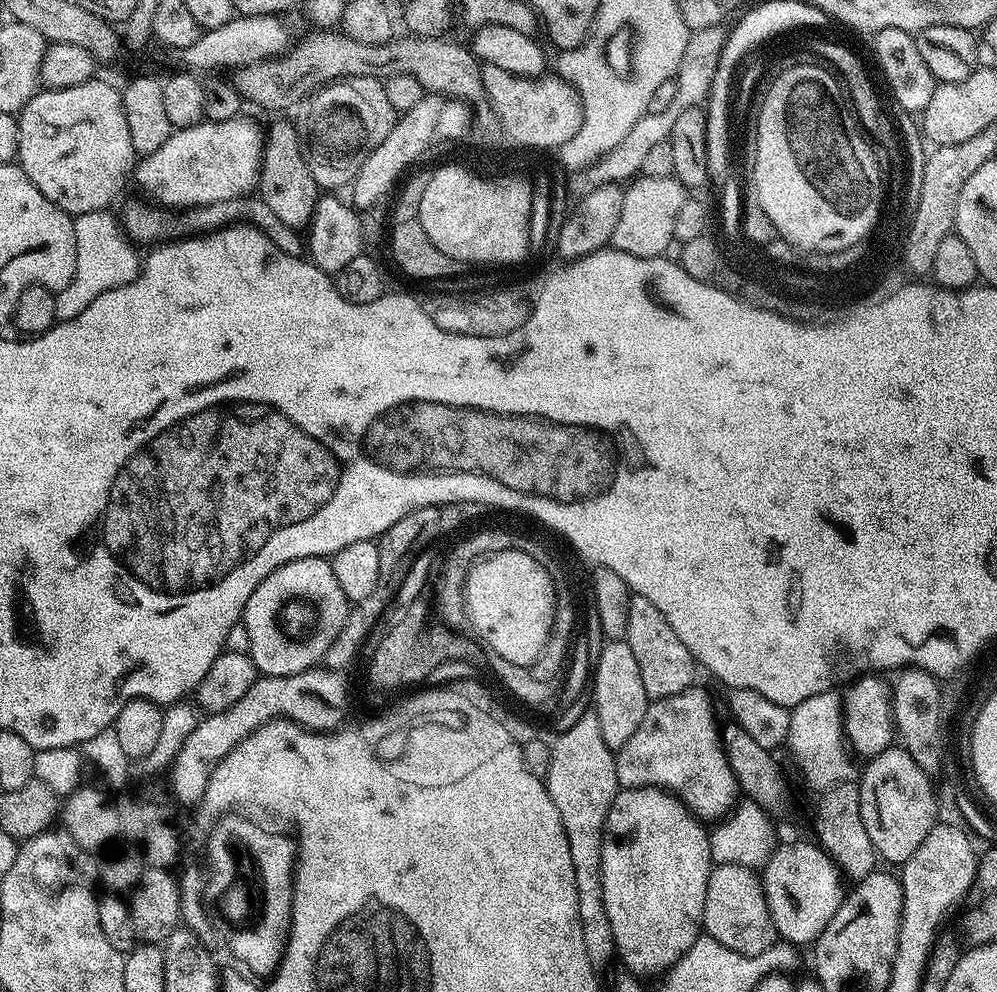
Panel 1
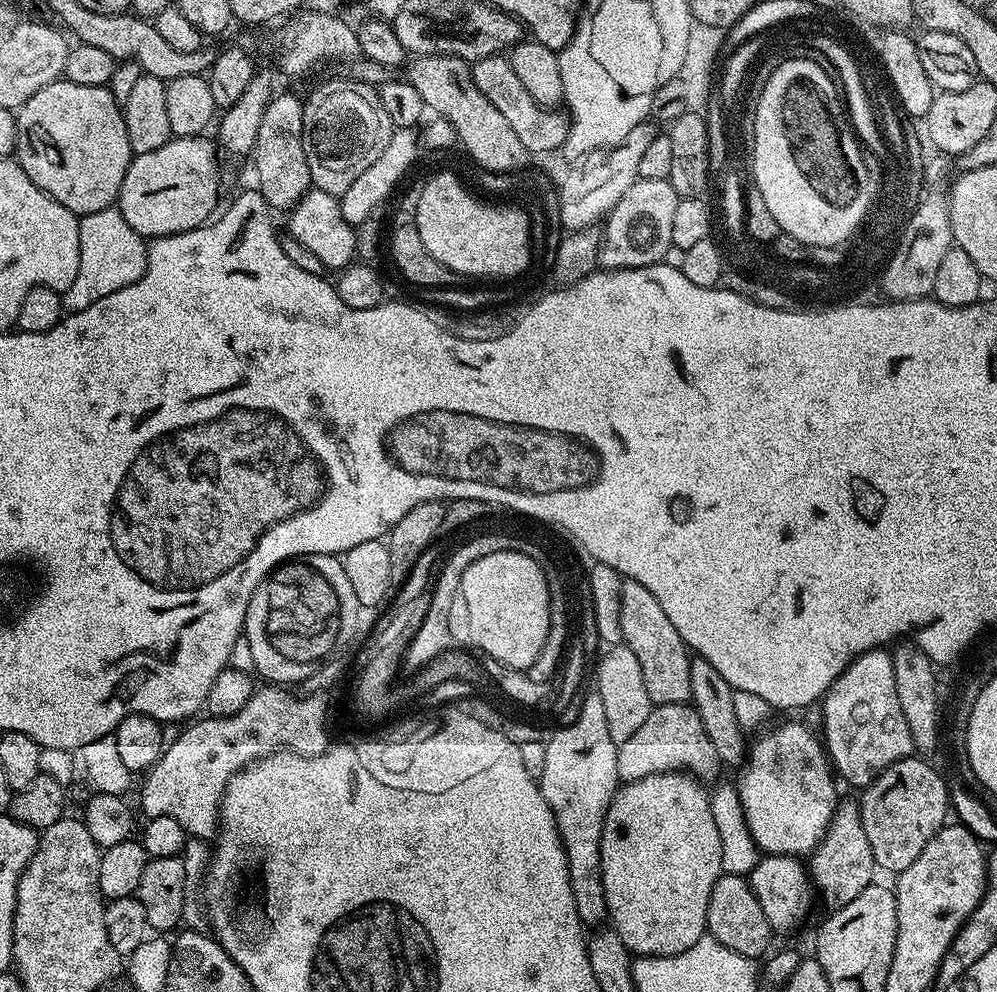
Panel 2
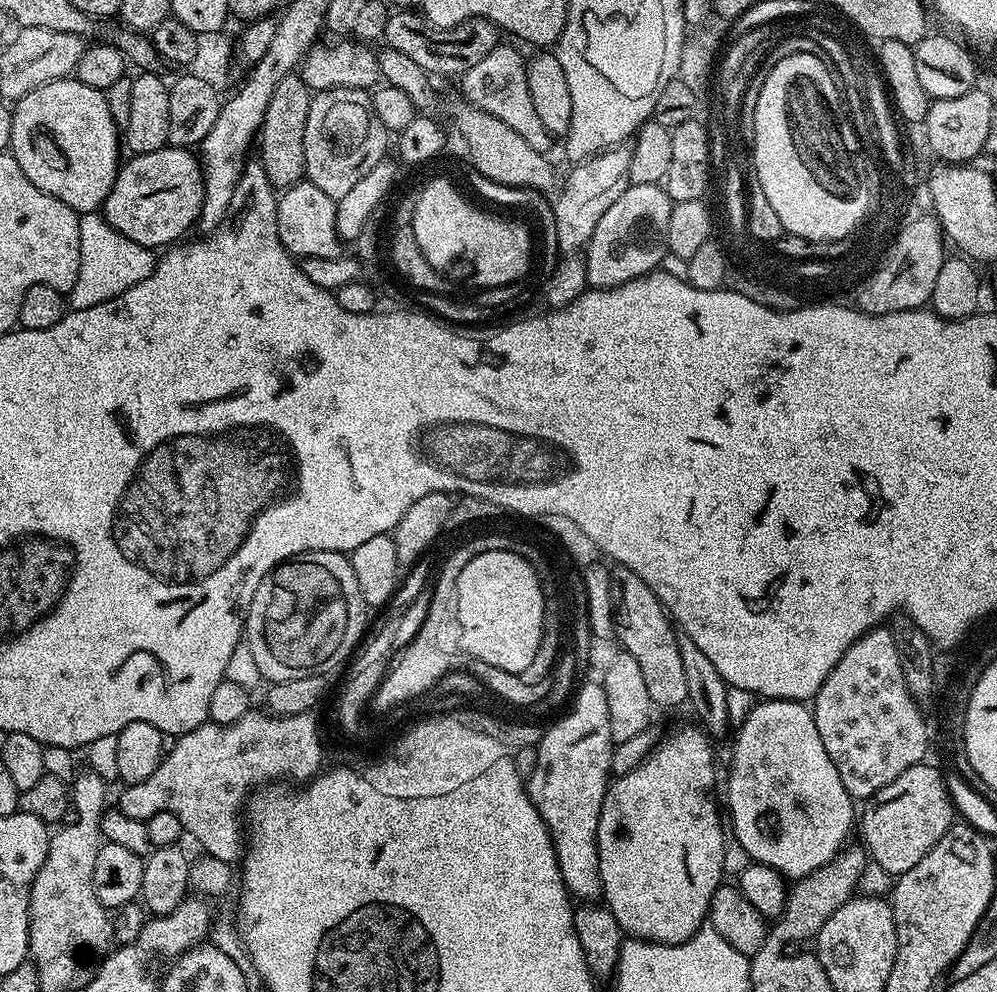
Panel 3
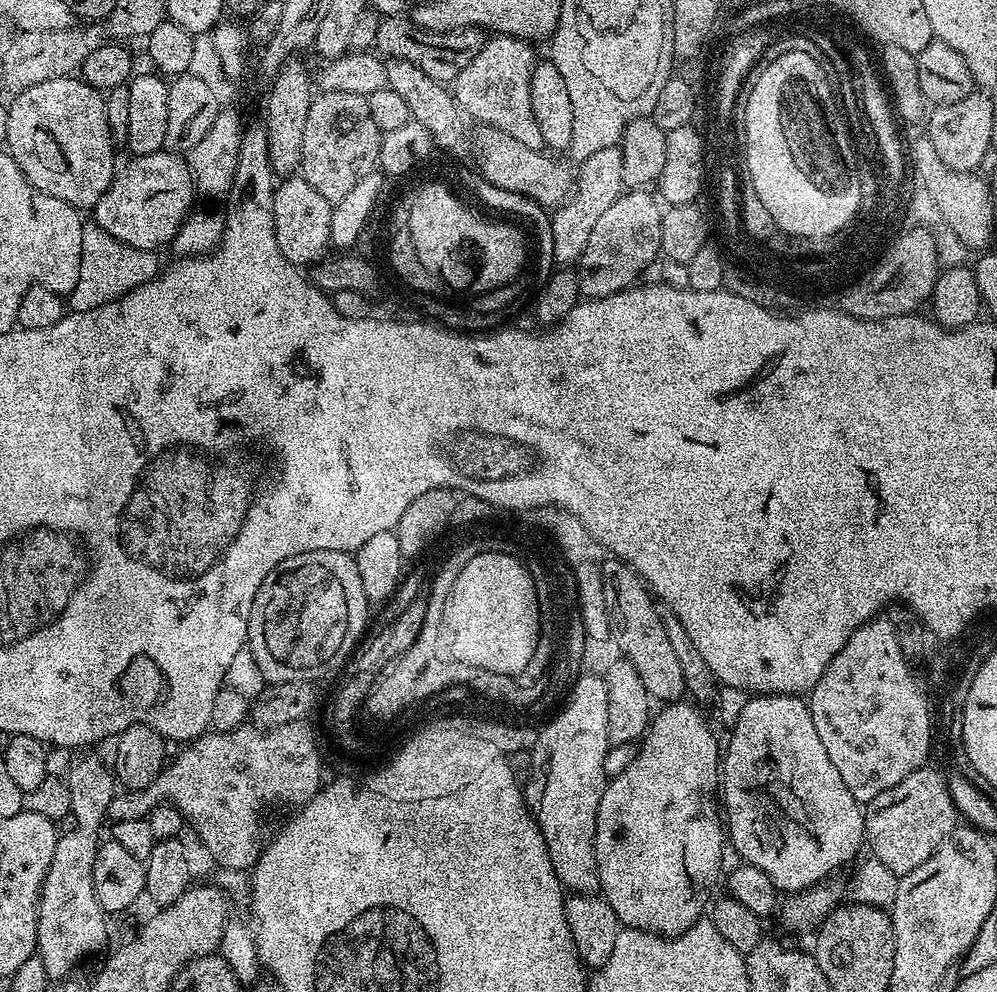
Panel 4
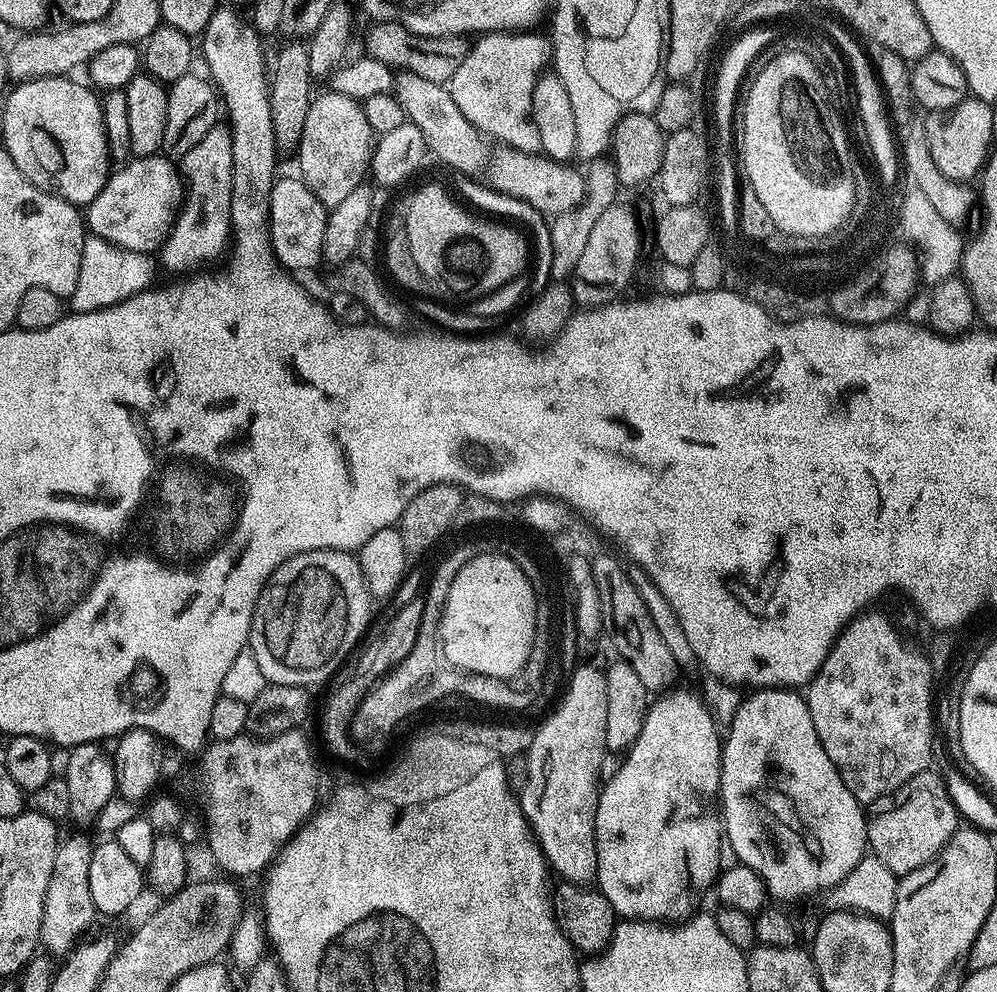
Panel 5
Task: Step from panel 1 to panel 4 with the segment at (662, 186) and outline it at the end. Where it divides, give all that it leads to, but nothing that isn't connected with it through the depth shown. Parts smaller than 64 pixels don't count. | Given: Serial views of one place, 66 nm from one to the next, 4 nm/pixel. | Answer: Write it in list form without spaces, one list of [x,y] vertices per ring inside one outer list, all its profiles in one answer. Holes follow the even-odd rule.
[[[628,190],[621,194],[620,197],[613,202],[613,204],[606,209],[598,217],[598,223],[595,224],[593,232],[590,233],[590,238],[586,241],[586,250],[580,256],[578,261],[578,275],[580,277],[580,295],[584,298],[599,298],[601,296],[609,296],[610,294],[614,294],[615,292],[622,292],[625,288],[629,287],[633,283],[632,280],[635,276],[640,276],[644,271],[647,270],[648,267],[651,266],[652,263],[655,262],[656,256],[661,255],[660,243],[662,242],[662,218],[664,217],[665,209],[662,207],[661,201],[657,199],[655,195],[651,196],[651,191],[648,190]]]

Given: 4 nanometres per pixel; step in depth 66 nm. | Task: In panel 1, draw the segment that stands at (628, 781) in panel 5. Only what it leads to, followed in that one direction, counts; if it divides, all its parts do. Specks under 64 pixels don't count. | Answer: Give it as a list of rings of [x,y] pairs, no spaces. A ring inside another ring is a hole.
[[[663,788],[617,791],[604,823],[602,890],[610,930],[614,930],[616,956],[627,971],[663,974],[678,963],[702,935],[706,886],[714,867],[709,835],[709,829],[693,816],[692,809]]]

